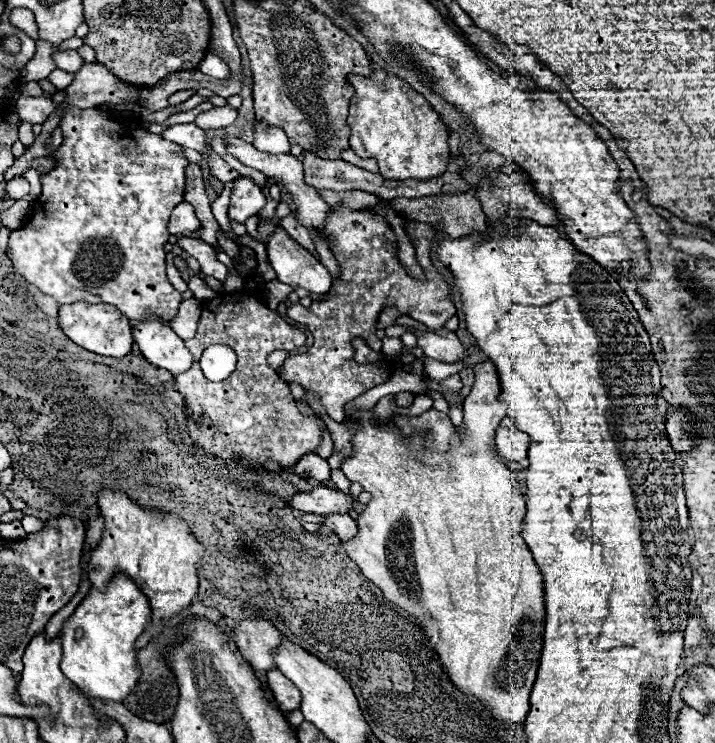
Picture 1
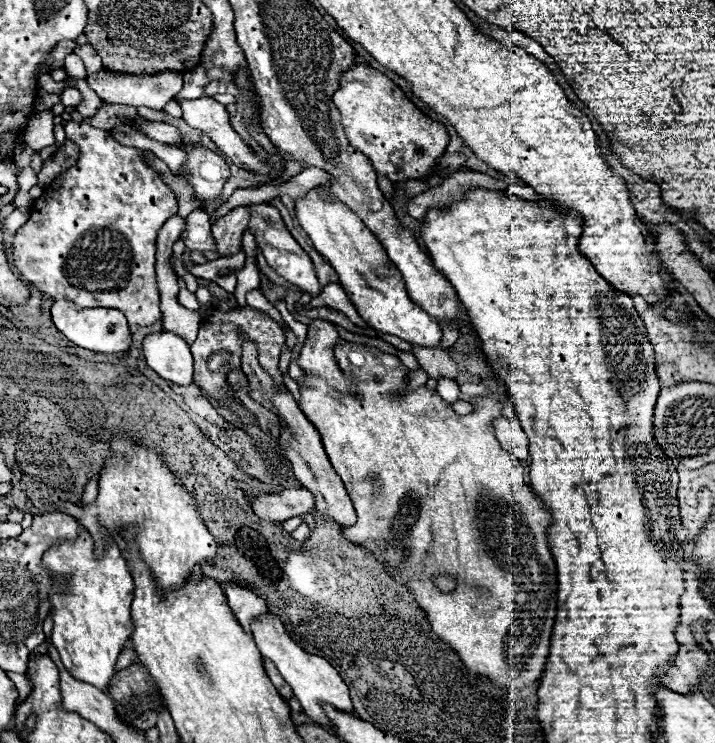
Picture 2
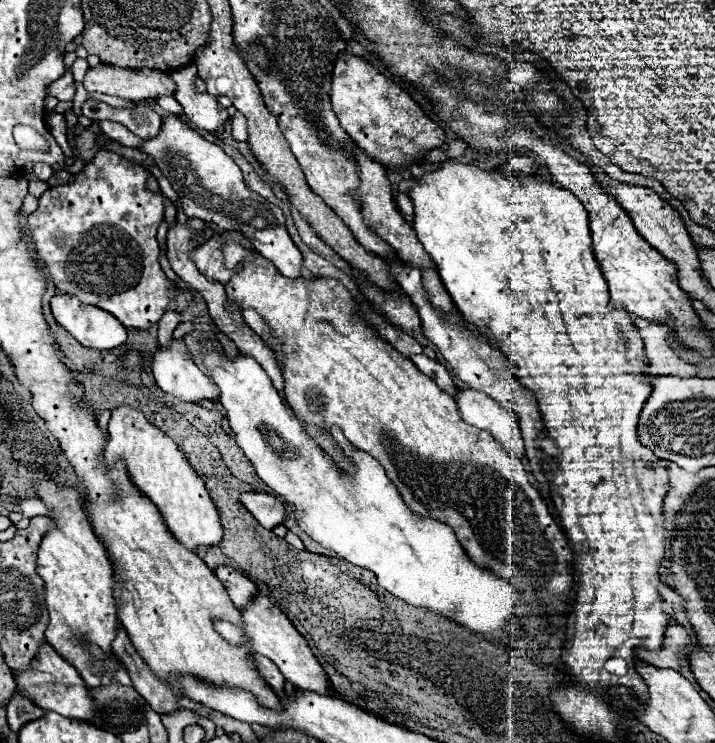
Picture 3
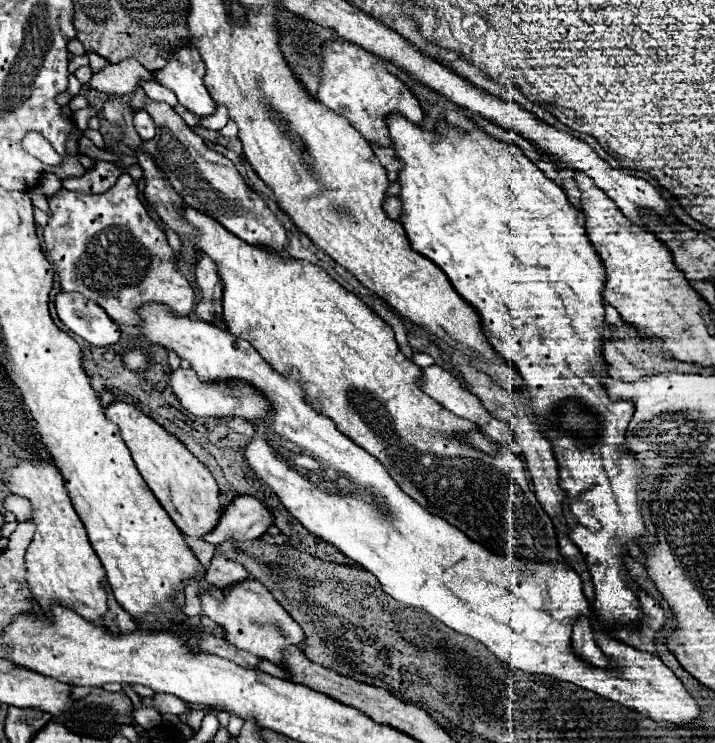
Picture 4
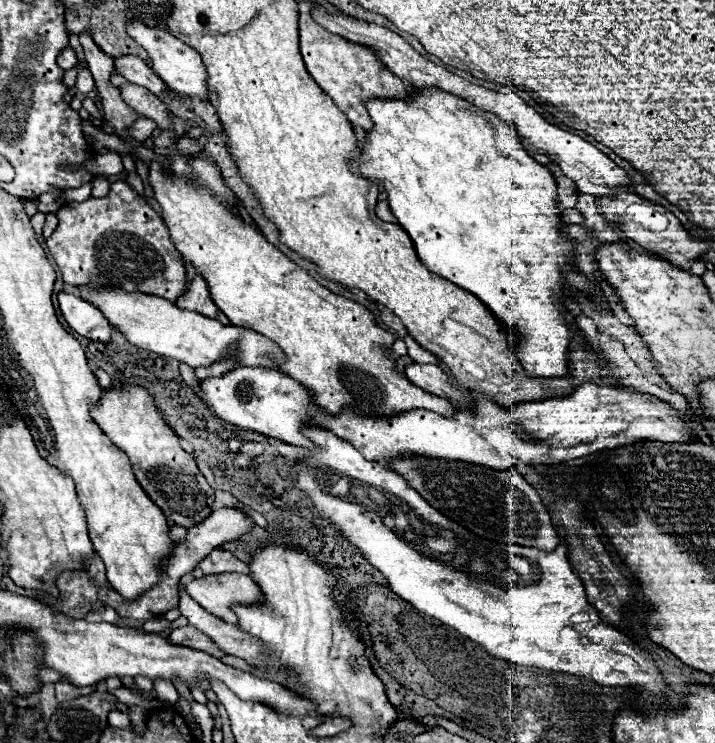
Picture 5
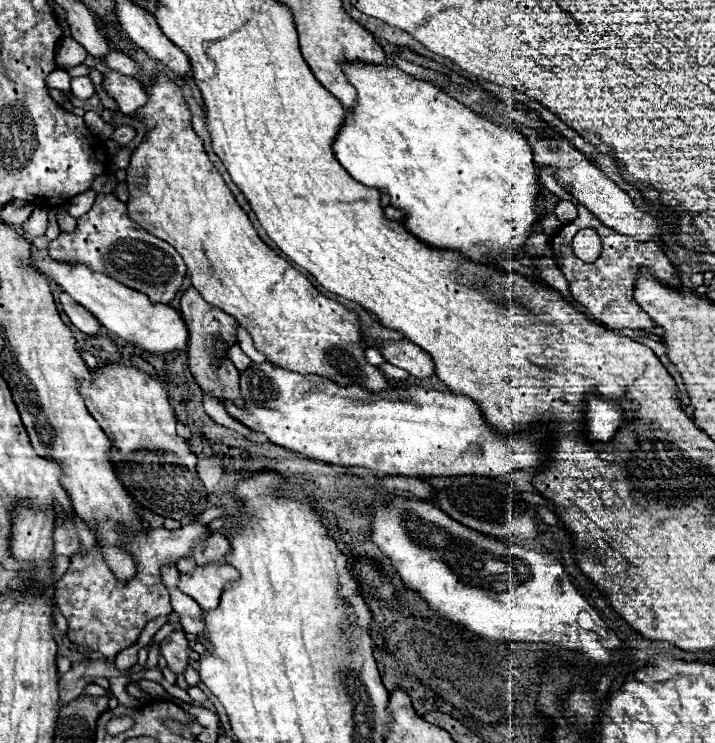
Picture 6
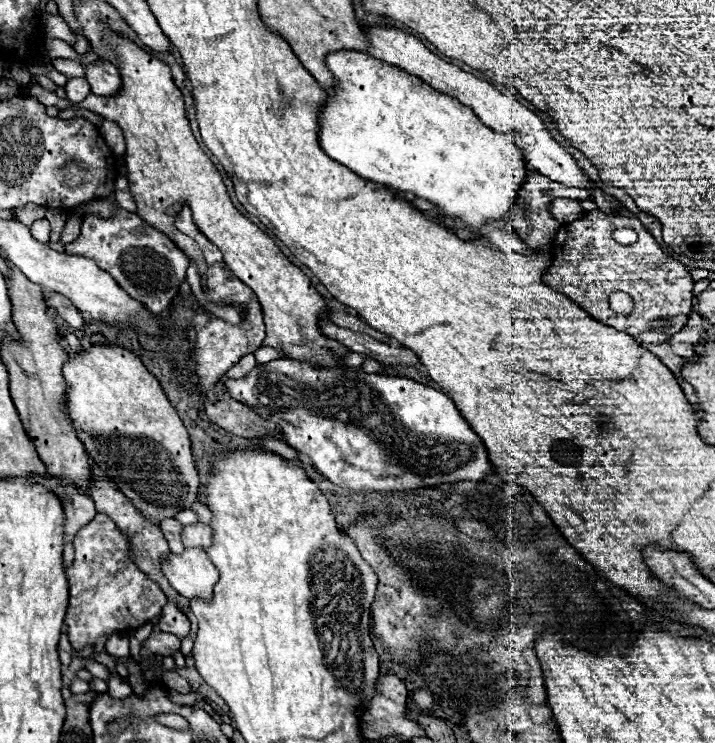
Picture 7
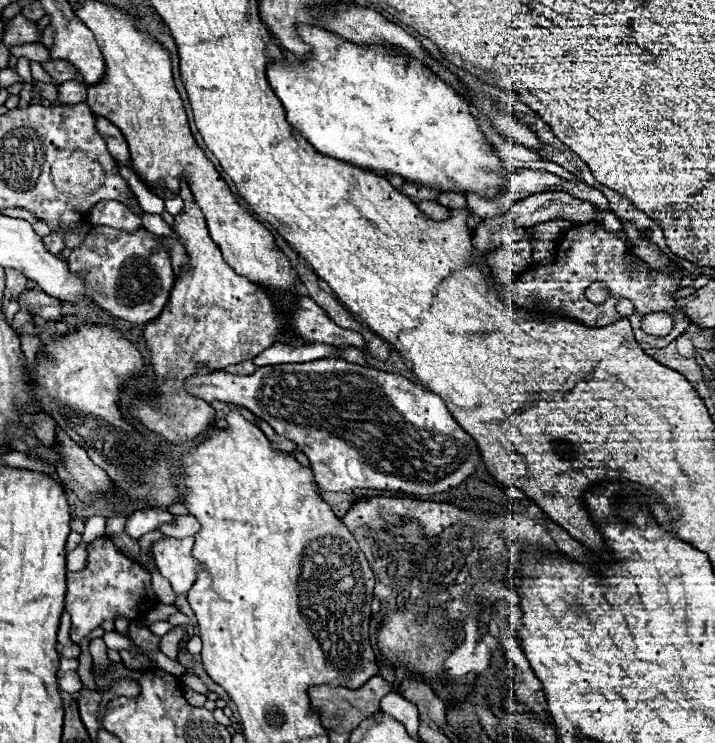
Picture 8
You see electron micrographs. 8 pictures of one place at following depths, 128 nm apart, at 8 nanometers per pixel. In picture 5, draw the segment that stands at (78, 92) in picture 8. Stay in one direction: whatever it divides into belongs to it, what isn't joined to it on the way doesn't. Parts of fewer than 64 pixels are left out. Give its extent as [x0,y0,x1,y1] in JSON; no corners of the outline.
[76,70,94,94]

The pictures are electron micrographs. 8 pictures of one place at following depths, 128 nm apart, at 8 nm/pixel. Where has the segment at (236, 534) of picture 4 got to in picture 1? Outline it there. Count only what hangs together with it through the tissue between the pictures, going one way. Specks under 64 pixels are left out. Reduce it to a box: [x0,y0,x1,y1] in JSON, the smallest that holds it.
[288,486,356,516]

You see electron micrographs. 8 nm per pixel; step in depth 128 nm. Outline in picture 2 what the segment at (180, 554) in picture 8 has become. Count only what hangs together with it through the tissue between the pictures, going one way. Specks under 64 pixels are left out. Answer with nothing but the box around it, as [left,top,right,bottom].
[252,612,354,726]

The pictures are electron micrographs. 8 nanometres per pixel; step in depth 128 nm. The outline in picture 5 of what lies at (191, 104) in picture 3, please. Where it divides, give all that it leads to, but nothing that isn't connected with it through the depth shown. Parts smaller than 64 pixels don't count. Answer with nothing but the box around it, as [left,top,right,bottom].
[128,22,208,100]

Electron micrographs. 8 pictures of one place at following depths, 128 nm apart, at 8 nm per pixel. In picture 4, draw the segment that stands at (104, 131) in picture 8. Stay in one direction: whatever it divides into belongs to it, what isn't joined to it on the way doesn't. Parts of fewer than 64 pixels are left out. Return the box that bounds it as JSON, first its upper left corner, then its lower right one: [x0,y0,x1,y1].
[134,110,156,140]

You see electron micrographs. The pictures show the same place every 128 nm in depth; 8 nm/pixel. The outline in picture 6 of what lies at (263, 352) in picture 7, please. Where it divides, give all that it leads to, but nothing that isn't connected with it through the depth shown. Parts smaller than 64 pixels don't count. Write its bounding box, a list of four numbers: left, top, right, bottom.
[236,326,268,364]

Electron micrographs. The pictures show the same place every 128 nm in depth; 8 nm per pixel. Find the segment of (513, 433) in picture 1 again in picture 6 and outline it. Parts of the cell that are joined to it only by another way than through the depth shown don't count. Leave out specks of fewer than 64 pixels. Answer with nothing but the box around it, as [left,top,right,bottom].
[380,340,434,378]

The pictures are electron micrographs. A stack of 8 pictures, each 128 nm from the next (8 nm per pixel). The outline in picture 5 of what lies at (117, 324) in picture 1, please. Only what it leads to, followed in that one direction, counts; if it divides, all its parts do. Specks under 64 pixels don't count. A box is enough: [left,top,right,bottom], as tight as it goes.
[58,292,112,342]

